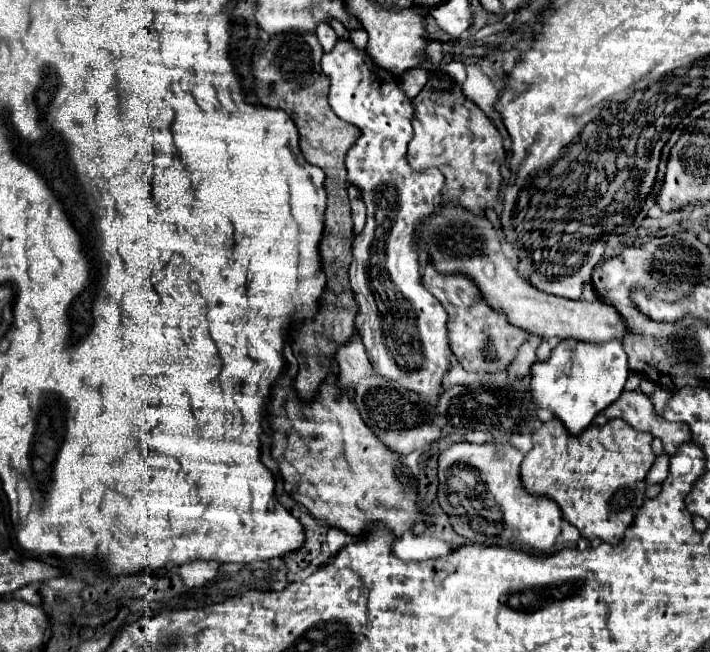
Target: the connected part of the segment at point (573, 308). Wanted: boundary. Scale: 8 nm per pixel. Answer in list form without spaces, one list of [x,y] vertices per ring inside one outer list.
[[[440,203],[436,209],[416,225],[416,251],[424,251],[428,261],[436,267],[438,273],[462,273],[470,277],[484,301],[496,311],[508,317],[508,321],[542,339],[560,337],[560,339],[580,339],[604,343],[608,339],[624,339],[626,325],[610,305],[600,301],[586,299],[560,299],[556,295],[542,293],[528,285],[514,269],[512,261],[502,253],[500,241],[492,223],[486,217],[474,215],[458,203]]]

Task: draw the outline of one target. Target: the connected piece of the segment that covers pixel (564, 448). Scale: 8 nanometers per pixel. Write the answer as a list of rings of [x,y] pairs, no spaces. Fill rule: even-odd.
[[[550,419],[542,423],[534,435],[534,447],[528,451],[528,455],[522,461],[522,483],[528,491],[538,495],[552,497],[564,515],[568,523],[578,527],[580,535],[584,539],[592,541],[604,541],[610,545],[616,545],[622,541],[626,527],[630,527],[634,513],[644,503],[644,491],[646,491],[646,475],[656,459],[656,453],[652,451],[652,435],[644,431],[636,431],[622,419],[610,419],[606,425],[590,425],[582,433],[572,435],[562,425],[560,419]]]

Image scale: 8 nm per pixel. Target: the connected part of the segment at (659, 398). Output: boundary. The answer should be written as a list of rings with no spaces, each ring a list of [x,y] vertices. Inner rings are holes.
[[[656,387],[656,391],[654,391],[651,396],[651,400],[658,415],[663,415],[663,407],[668,403],[670,397],[672,397],[670,391],[666,391],[666,389],[662,389],[662,387]]]

